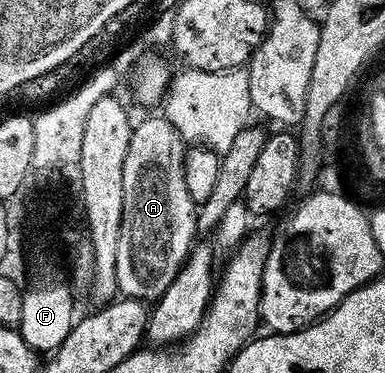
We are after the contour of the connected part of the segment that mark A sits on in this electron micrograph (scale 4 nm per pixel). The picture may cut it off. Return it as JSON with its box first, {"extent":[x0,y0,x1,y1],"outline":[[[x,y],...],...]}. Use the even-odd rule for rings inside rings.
{"extent":[115,116,198,303],"outline":[[[164,116],[149,117],[133,126],[131,147],[123,162],[123,223],[115,254],[115,279],[121,297],[152,303],[167,291],[195,244],[198,206],[187,191],[186,142]]]}

